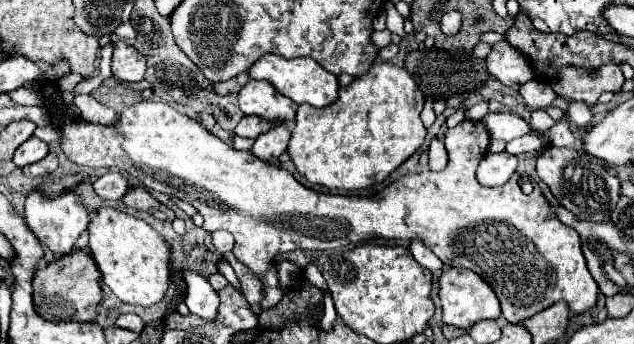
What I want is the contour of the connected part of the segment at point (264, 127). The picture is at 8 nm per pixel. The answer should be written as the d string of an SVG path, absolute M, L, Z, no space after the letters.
M242 117L242 121L236 125L234 133L240 137L252 137L256 139L260 133L266 133L272 129L272 123L266 123L264 119L258 117Z

